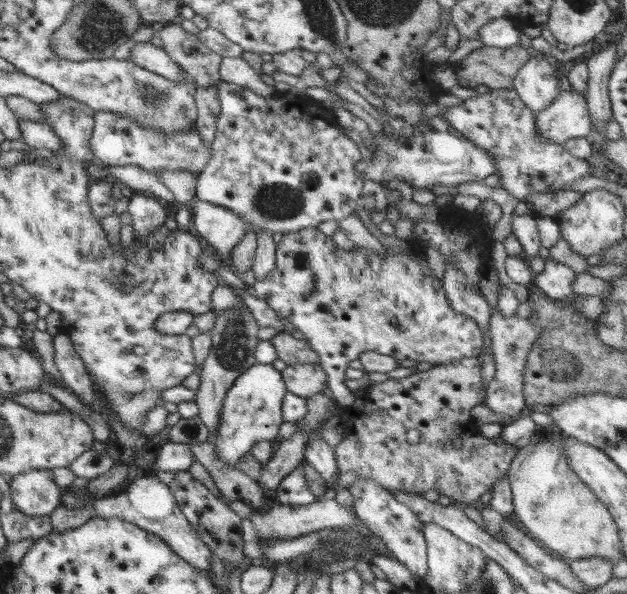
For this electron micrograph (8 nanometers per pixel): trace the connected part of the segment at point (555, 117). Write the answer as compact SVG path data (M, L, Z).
M560 90L554 102L536 113L536 130L552 144L562 144L570 138L591 138L594 132L585 94Z

